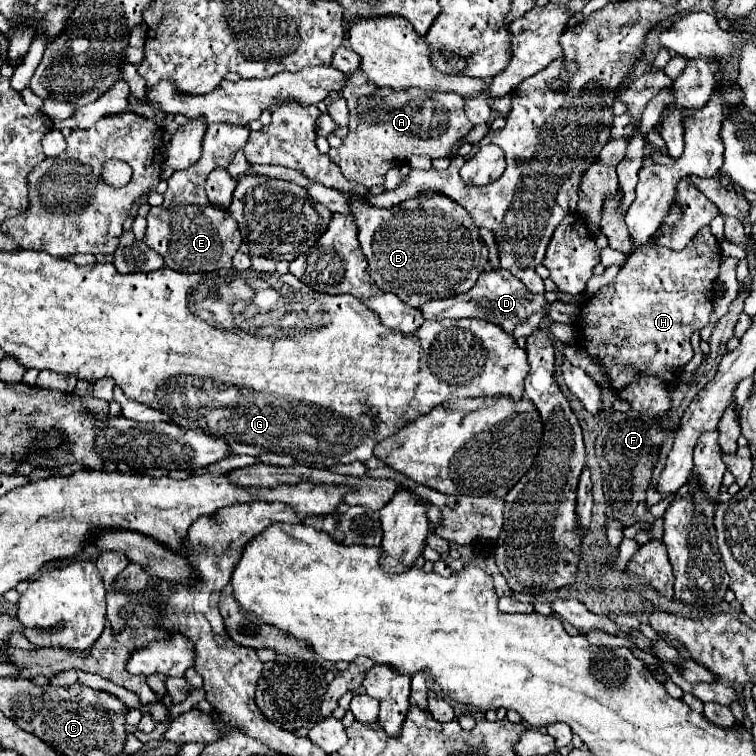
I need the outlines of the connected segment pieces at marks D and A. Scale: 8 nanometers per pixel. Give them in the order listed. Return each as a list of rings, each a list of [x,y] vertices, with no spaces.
[[[484,272],[476,286],[470,288],[466,294],[462,296],[452,296],[446,300],[430,300],[422,306],[422,314],[426,320],[442,320],[442,318],[452,318],[452,320],[460,320],[460,318],[478,318],[478,320],[490,320],[492,324],[498,324],[502,330],[506,332],[514,332],[514,328],[518,324],[522,324],[528,316],[532,316],[534,312],[538,312],[542,308],[546,308],[548,302],[544,296],[535,296],[528,294],[526,288],[522,288],[520,280],[514,278],[510,272],[498,272],[496,280],[490,272]]]
[[[356,70],[342,96],[350,108],[350,134],[344,138],[344,144],[338,150],[330,150],[330,158],[340,166],[342,174],[350,180],[358,180],[364,186],[384,186],[384,176],[390,168],[408,162],[412,156],[430,156],[430,158],[448,158],[452,148],[460,138],[468,134],[472,122],[464,114],[464,98],[458,94],[446,92],[426,92],[420,88],[410,90],[392,90],[376,88],[368,84],[366,74]]]

